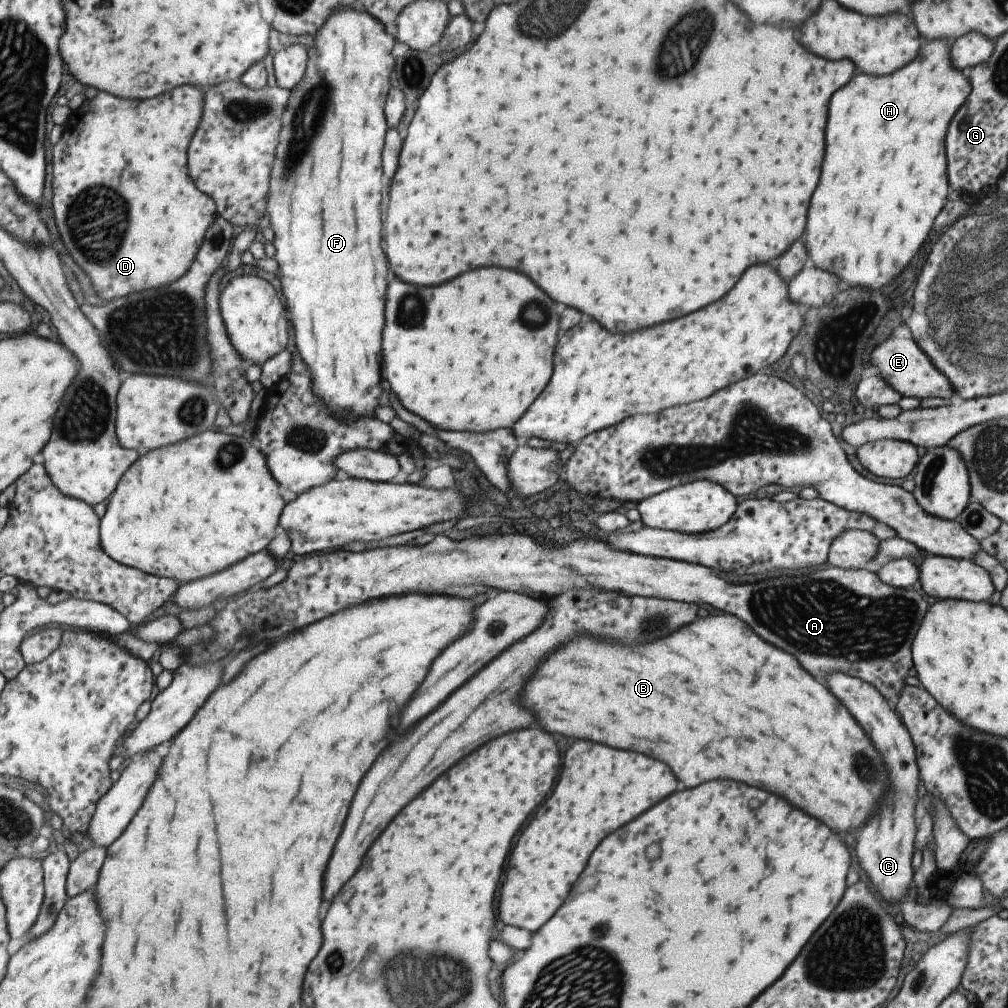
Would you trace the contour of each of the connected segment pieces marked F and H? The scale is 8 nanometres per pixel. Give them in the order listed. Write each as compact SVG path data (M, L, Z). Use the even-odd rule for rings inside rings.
M345 6L335 8L321 28L319 34L315 34L311 48L307 50L307 68L305 76L299 80L299 84L291 90L287 106L282 112L277 146L273 153L273 166L269 172L269 186L267 186L267 218L273 231L272 244L275 248L275 262L277 262L276 275L281 282L283 298L289 310L289 320L295 328L295 348L301 354L305 366L311 372L311 392L321 400L321 404L327 408L331 416L337 420L343 420L345 414L349 418L359 420L365 416L375 416L375 408L379 406L379 394L381 394L381 374L379 374L379 362L381 362L381 332L383 332L383 310L385 310L385 286L387 286L387 262L385 254L381 250L381 148L383 148L383 134L385 134L385 120L383 120L383 102L387 96L389 76L393 67L394 58L391 56L391 48L395 39L386 31L381 22L377 22L369 12L359 6Z
M933 40L921 46L921 54L913 62L889 76L867 76L855 70L845 88L829 98L825 156L807 210L805 248L815 268L833 272L853 288L879 290L887 286L917 254L931 230L933 218L945 204L943 136L951 116L971 90L966 73L949 66L947 52L949 48L941 40Z

